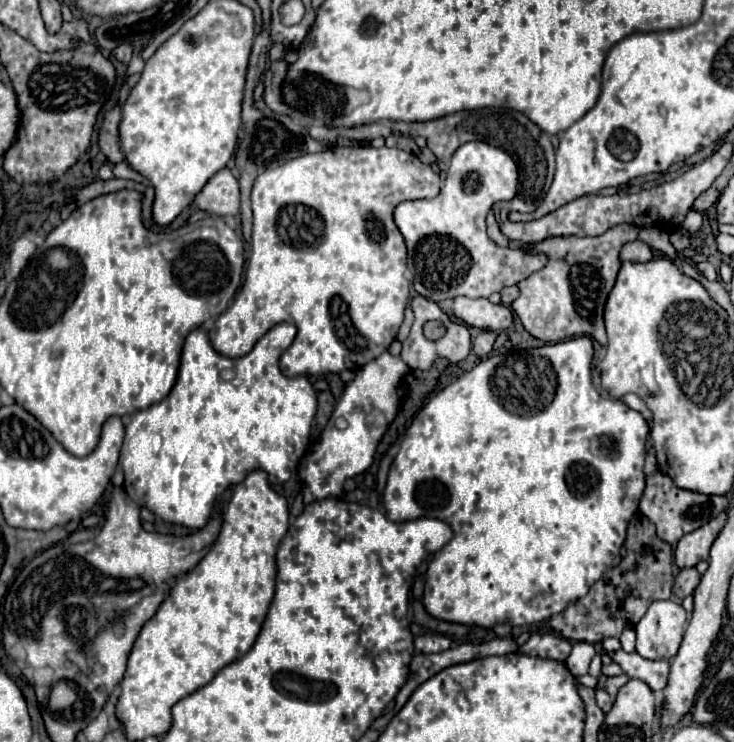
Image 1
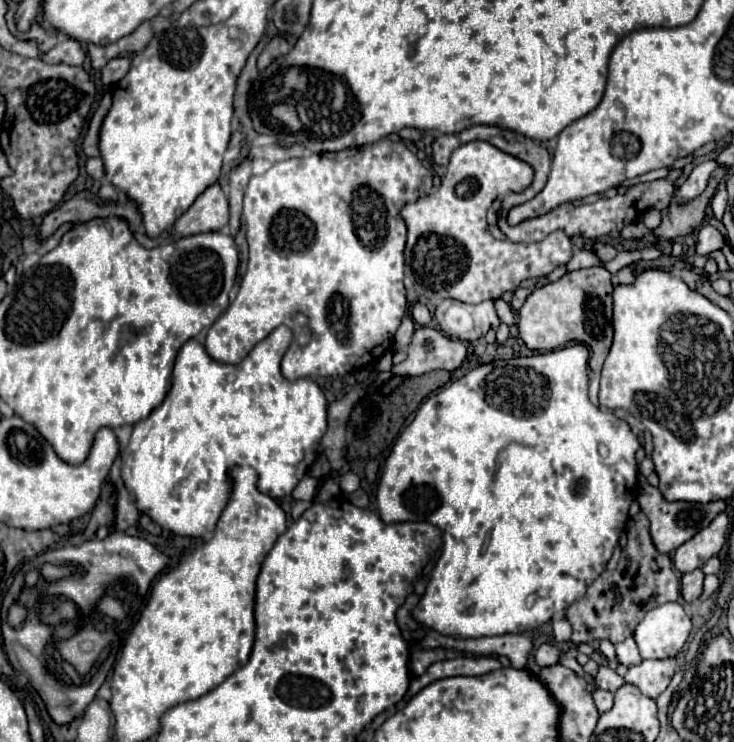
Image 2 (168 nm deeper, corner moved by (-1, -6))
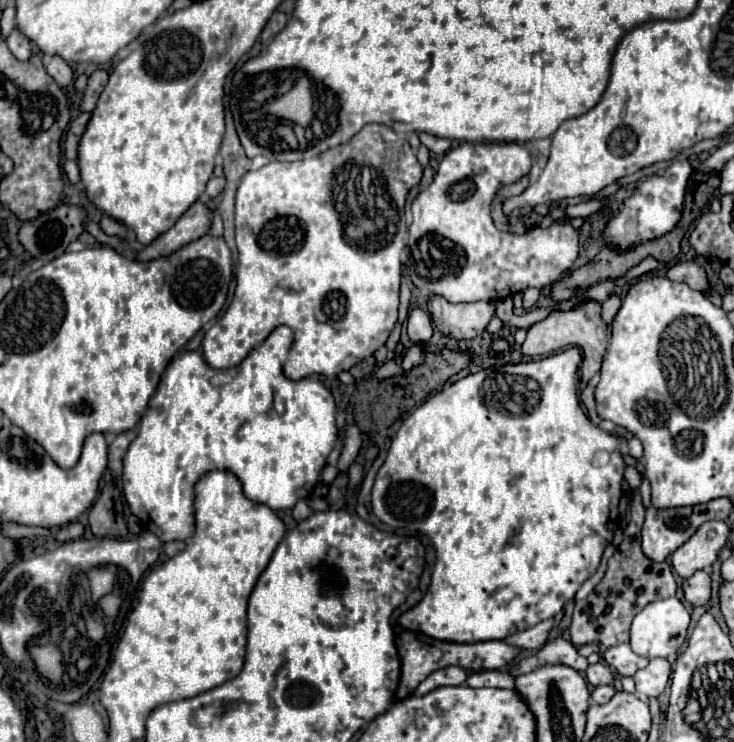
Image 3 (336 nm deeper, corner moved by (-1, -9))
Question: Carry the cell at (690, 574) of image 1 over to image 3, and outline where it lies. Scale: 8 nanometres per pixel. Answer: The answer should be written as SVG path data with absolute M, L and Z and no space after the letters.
M696 571L692 577L684 579L684 597L692 605L706 605L710 599L710 577L706 571Z

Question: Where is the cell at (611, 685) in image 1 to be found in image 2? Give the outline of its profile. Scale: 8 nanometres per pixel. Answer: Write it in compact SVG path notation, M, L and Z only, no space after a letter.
M600 664L598 666L598 672L594 676L594 682L598 688L602 690L608 690L608 692L616 692L622 684L624 684L624 678L618 676L608 664Z

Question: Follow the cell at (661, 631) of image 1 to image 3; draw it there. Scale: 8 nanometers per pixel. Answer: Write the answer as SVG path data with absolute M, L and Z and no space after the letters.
M678 597L648 603L632 621L632 629L630 629L632 651L636 655L648 657L648 659L654 659L654 657L672 659L678 655L680 647L686 641L688 625L690 625L690 613L686 611L686 607L680 603Z

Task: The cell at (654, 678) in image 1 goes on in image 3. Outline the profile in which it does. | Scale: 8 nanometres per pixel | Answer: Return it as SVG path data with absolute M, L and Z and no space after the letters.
M652 659L648 667L634 673L636 691L640 697L658 697L664 693L672 675L672 665L668 659Z

